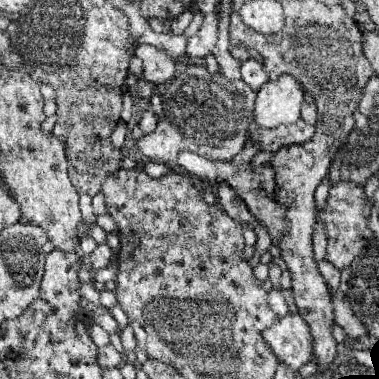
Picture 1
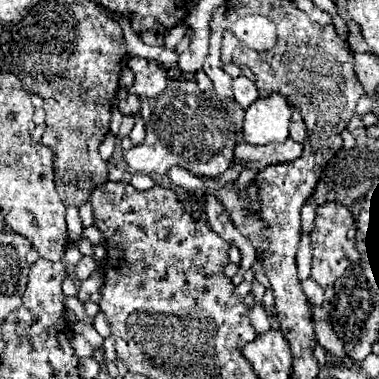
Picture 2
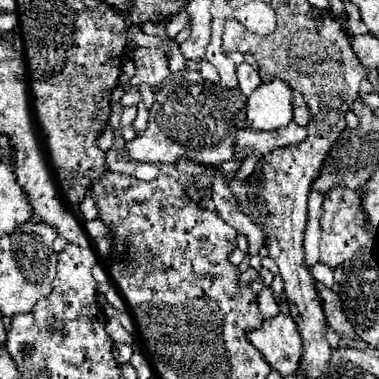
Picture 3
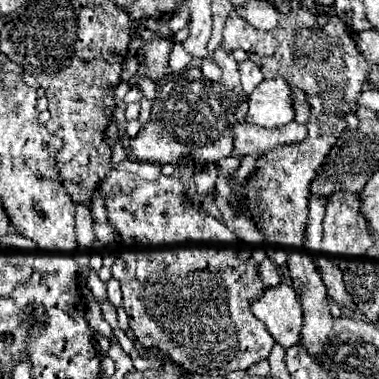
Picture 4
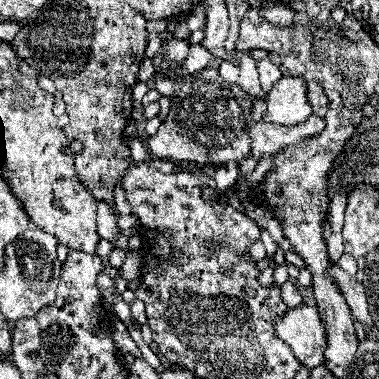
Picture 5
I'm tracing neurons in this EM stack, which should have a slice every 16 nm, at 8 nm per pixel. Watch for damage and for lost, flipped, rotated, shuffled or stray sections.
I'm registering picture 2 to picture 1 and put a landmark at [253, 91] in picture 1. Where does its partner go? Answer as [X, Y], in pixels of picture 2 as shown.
[243, 107]

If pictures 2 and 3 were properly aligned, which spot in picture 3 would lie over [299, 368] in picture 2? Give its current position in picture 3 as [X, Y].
[310, 352]

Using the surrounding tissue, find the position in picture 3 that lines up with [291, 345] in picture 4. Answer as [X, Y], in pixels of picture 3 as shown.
[288, 373]

